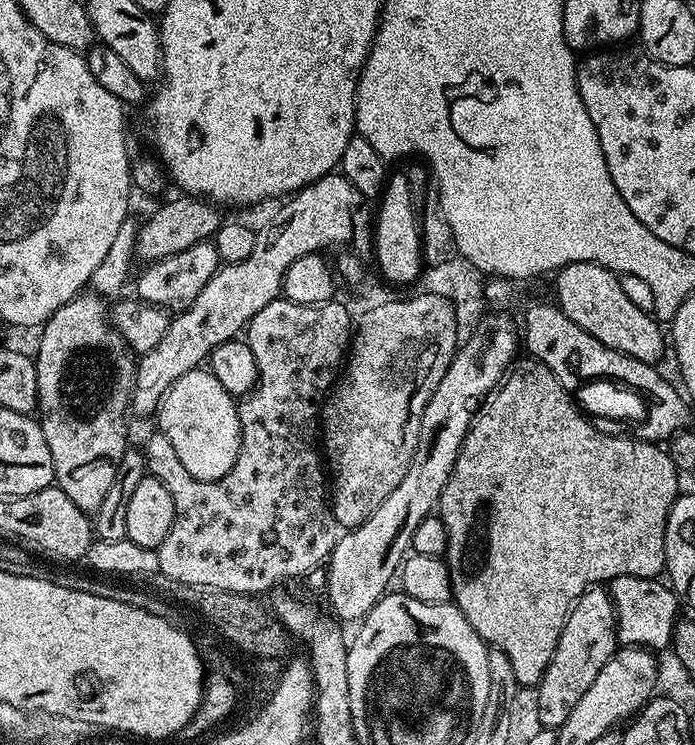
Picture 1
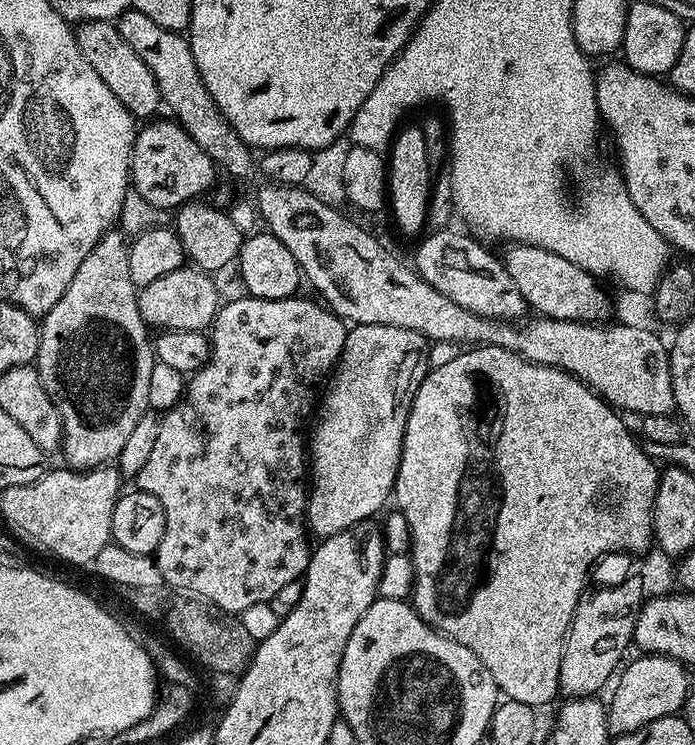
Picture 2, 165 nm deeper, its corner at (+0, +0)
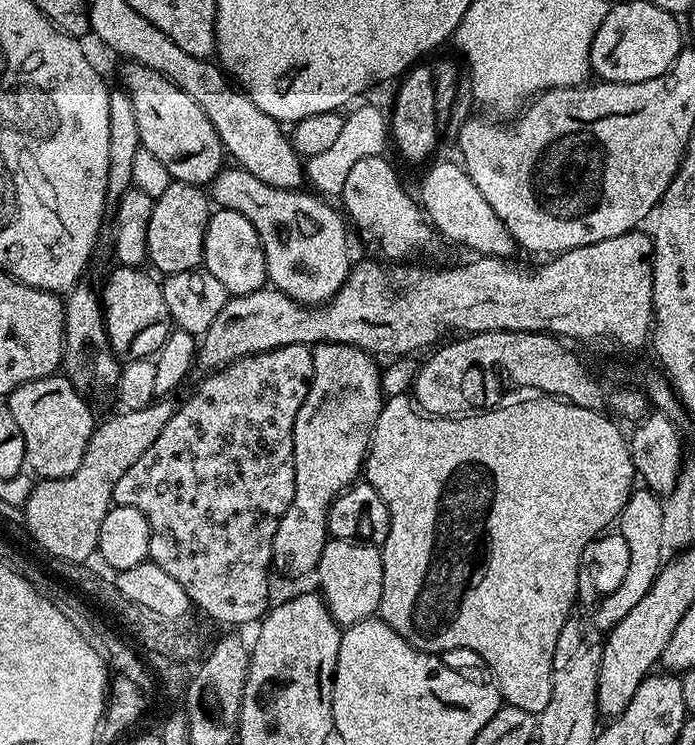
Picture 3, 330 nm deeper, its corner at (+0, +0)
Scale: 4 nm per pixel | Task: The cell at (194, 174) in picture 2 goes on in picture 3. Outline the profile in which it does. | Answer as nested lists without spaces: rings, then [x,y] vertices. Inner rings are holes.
[[[239,166],[221,168],[210,185],[210,196],[215,203],[217,200],[220,208],[229,208],[250,218],[254,230],[258,230],[258,238],[262,242],[262,250],[266,254],[266,268],[271,287],[294,298],[299,304],[319,306],[327,304],[332,299],[332,295],[346,282],[350,271],[350,263],[348,264],[349,225],[339,211],[336,213],[328,205],[331,203],[327,199],[308,190],[266,186],[266,182],[262,182],[262,178],[254,178],[254,174],[250,174],[245,168]]]

